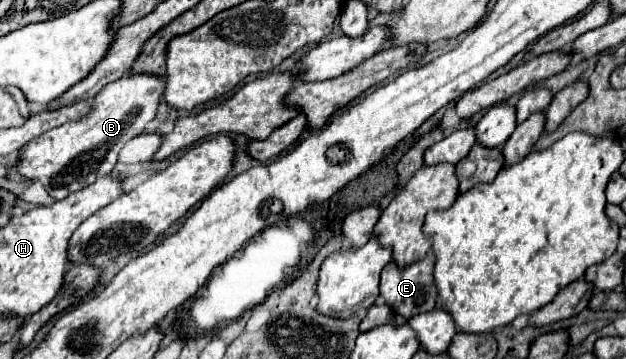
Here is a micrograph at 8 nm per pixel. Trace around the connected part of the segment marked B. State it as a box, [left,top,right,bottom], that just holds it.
[19,74,165,200]

